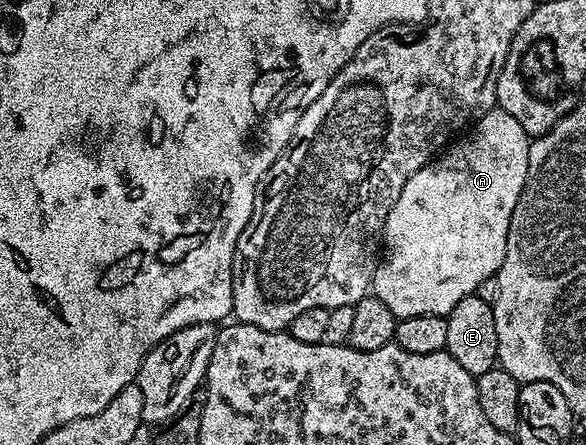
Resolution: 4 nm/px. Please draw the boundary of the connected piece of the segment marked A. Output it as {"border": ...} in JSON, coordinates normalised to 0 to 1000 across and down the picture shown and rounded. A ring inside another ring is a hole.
{"border":[[[848,240],[834,245],[800,283],[794,303],[763,324],[734,369],[717,375],[717,384],[689,411],[683,447],[676,447],[669,474],[662,474],[655,557],[638,598],[635,634],[637,665],[648,667],[676,717],[710,708],[759,712],[761,667],[780,672],[814,661],[819,636],[848,616],[860,591],[874,474],[881,474],[881,456],[894,429],[906,315],[906,301],[886,290],[874,258]]]}

